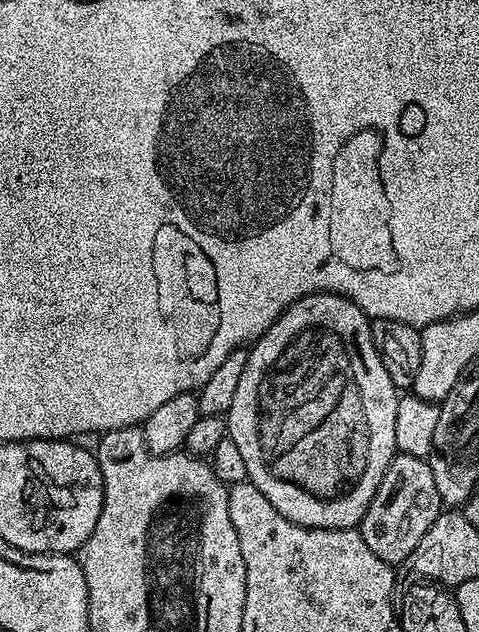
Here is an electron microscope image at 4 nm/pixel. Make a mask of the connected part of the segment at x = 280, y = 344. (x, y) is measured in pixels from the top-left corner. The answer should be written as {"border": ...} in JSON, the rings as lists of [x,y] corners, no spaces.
{"border":[[[309,294],[296,300],[249,347],[244,372],[236,384],[232,404],[224,415],[228,437],[234,441],[236,448],[240,448],[248,481],[256,484],[256,488],[260,488],[260,492],[268,496],[268,504],[272,504],[272,508],[276,508],[280,516],[292,520],[298,526],[317,530],[353,530],[361,527],[362,518],[376,496],[376,488],[380,488],[380,480],[384,480],[384,472],[397,451],[396,416],[400,394],[378,355],[370,323],[371,319],[366,317],[366,313],[356,303],[340,294]]]}

